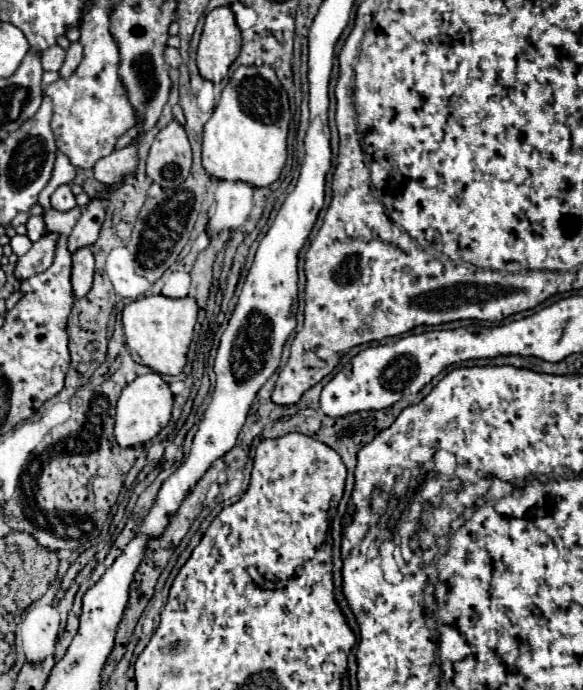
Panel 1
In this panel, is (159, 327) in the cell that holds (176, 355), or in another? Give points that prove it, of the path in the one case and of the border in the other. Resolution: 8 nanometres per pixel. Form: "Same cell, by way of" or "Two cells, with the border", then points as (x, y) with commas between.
Same cell, by way of (167, 343)

